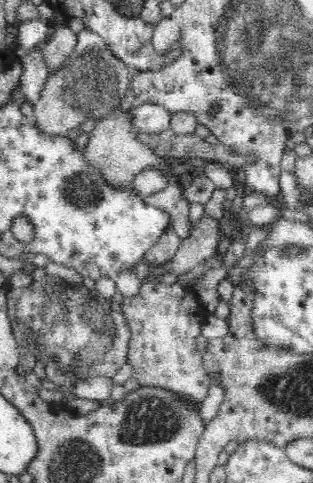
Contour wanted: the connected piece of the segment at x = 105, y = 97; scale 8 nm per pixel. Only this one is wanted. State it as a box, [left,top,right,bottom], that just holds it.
[32,28,131,138]

